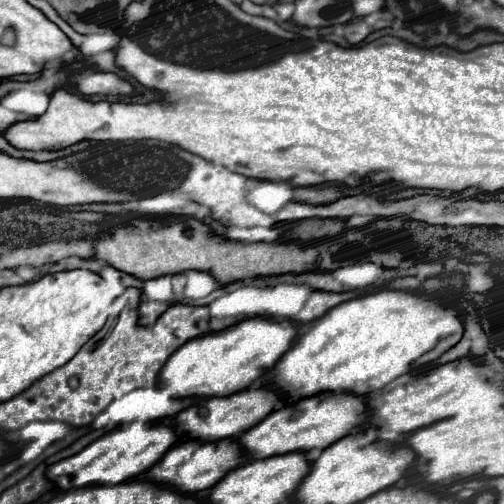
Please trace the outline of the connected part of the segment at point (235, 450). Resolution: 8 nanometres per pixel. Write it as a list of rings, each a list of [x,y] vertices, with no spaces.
[[[222,439],[216,443],[192,443],[180,441],[166,455],[150,467],[146,479],[150,483],[168,483],[168,487],[176,487],[176,491],[184,491],[184,495],[194,495],[214,487],[230,469],[240,465],[240,445],[234,439]]]

